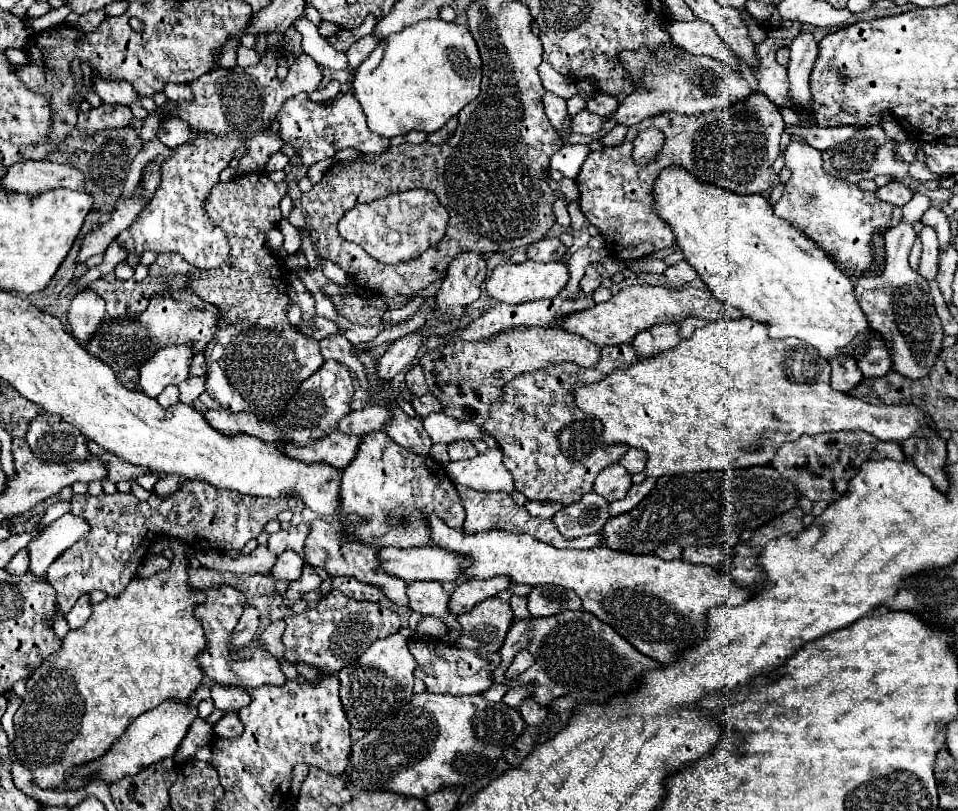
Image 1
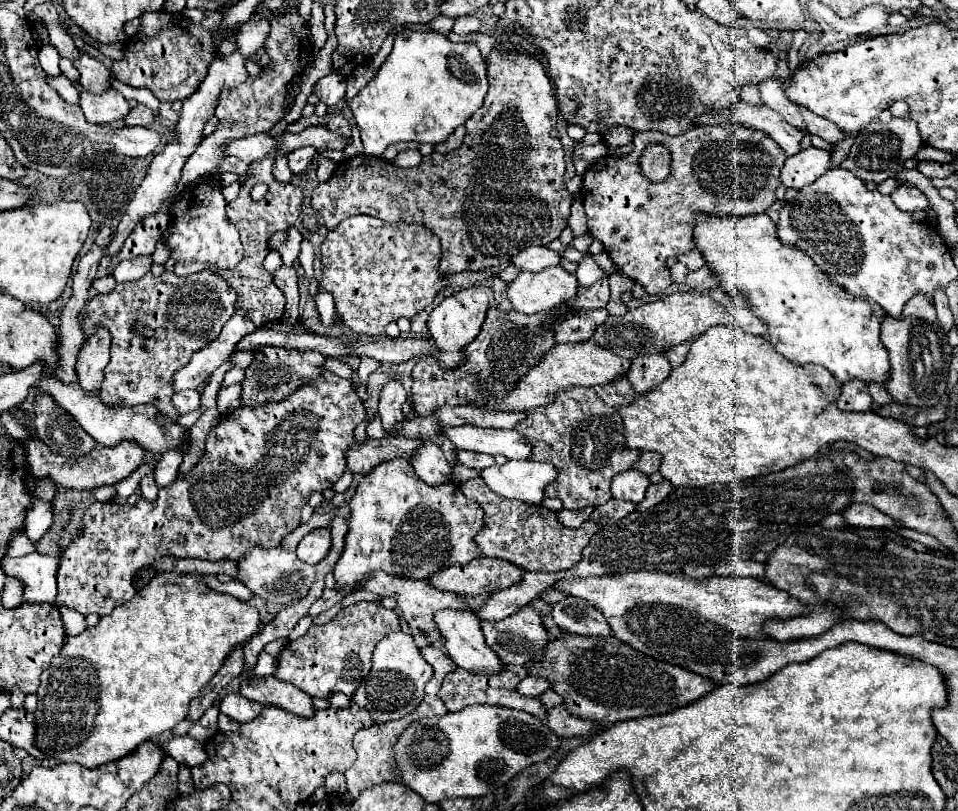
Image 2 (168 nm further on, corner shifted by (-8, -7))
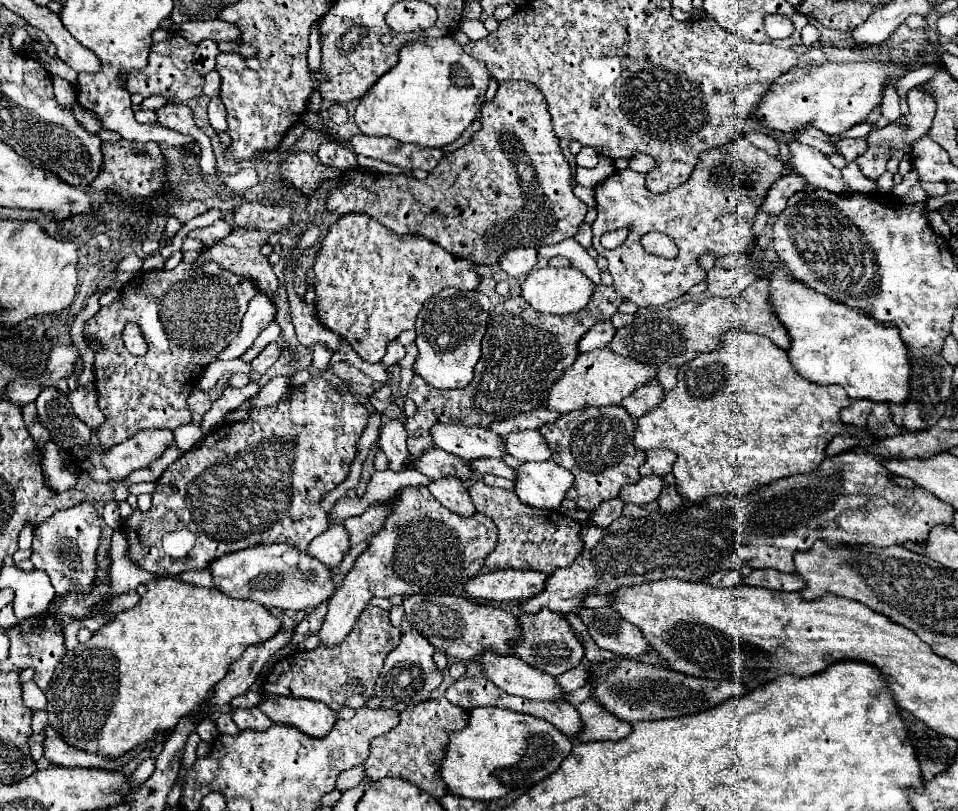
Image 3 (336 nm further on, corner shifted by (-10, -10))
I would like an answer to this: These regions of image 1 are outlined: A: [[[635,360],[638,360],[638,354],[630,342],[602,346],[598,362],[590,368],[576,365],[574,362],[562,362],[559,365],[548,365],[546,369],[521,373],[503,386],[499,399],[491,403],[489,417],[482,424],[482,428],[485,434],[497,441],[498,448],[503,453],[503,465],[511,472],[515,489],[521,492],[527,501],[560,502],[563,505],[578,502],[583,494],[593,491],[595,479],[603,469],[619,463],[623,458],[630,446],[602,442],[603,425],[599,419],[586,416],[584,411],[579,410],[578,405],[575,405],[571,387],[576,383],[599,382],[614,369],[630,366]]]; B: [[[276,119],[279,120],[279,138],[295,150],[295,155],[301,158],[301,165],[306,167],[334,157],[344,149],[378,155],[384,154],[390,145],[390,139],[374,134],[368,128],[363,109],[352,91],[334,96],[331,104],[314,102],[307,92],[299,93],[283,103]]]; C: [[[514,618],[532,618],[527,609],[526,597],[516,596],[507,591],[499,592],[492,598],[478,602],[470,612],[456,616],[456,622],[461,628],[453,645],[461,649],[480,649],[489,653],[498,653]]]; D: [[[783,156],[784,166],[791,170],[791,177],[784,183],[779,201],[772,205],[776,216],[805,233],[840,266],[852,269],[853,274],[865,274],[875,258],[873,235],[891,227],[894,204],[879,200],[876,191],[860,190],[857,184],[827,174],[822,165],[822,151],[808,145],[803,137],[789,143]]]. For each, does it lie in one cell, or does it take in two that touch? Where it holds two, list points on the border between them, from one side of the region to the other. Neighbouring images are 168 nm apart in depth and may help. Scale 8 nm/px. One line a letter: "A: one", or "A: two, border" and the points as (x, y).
A: one
B: one
C: two, border (494, 597), (503, 600), (510, 608), (514, 617)
D: one

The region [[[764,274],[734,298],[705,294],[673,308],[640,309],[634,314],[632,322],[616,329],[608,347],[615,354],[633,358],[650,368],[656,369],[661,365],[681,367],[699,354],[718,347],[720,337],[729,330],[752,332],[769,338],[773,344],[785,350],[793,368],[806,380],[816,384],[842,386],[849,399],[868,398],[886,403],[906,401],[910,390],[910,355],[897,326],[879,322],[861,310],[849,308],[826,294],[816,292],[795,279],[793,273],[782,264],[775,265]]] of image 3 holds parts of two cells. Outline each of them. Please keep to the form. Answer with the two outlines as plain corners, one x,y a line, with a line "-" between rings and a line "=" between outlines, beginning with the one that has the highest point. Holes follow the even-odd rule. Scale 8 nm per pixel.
782,264
775,265
774,268
767,270
764,274
765,276
763,276
763,278
767,278
769,283
769,306
771,306
773,313
776,313
777,319
781,324
783,324
785,330
787,330
787,334
790,339
790,348
786,350
787,356
789,362
791,362
793,368
798,374
800,374
800,376
803,376
803,378
811,382
816,382
816,384
842,386
849,399
868,398
868,400
874,402
886,403
902,403
902,401
906,401
906,397
909,396
910,390
910,355
908,353
908,347
906,347
905,342
901,339
897,326
892,323
886,324
879,322
879,320
875,320
875,318
868,316
868,314
865,314
865,312
861,310
849,308
849,306
842,304
842,302
832,300
829,296
826,296
826,294
816,292
813,288
810,288
810,286
807,286
805,283
800,282
800,280
795,279
793,273
791,273
791,271
=
759,277
734,298
720,298
705,294
673,308
666,306
640,309
634,314
632,322
616,329
608,347
615,354
633,358
654,369
661,365
681,367
693,361
693,358
699,354
718,347
720,337
729,330
765,336
786,351
790,348
789,335
769,306
768,292
767,278

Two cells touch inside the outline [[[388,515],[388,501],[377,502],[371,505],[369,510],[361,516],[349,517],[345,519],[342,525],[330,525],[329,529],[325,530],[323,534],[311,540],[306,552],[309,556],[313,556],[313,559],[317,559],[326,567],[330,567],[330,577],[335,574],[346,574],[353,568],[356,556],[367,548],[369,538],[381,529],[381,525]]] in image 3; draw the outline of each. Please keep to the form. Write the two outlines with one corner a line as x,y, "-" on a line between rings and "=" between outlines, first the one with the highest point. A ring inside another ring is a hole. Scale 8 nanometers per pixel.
388,501
371,505
361,516
349,517
343,527
349,536
349,548
337,566
330,567
330,577
335,574
346,574
353,568
356,556
365,551
369,538
381,529
385,517
389,515
=
330,525
323,534
311,540
306,552
326,567
333,567
342,562
348,548
349,536
343,525

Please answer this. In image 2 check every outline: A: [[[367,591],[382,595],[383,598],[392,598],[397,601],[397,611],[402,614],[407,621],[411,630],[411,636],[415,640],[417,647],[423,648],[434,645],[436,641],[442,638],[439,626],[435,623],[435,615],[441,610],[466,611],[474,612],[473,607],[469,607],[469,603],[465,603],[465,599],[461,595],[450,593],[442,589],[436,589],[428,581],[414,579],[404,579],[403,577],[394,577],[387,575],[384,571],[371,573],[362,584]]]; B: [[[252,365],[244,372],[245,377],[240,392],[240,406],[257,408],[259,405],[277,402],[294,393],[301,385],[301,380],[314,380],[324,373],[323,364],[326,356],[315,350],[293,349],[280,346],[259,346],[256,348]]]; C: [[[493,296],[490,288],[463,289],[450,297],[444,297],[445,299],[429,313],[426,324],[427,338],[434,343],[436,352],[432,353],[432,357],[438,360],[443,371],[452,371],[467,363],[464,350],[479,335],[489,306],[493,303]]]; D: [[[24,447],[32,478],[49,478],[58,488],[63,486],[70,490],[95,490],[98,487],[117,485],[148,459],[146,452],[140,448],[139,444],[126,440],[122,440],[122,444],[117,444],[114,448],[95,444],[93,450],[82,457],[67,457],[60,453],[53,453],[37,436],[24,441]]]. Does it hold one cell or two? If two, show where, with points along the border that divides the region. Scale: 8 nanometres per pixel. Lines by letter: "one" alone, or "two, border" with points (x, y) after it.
A: one
B: one
C: one
D: one

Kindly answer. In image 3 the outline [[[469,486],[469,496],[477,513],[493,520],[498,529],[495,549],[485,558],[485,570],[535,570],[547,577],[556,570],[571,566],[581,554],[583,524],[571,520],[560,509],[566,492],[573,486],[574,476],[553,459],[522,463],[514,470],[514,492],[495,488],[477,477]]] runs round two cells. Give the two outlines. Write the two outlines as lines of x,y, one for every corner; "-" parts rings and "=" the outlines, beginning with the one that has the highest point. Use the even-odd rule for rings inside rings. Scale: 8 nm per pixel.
553,459
522,463
514,470
515,494
533,508
558,510
574,476
=
477,477
469,486
469,496
477,513
493,520
498,529
495,549
485,558
485,570
535,570
547,577
556,570
571,566
581,554
583,524
565,516
564,511
533,508
520,500
513,490
495,488

